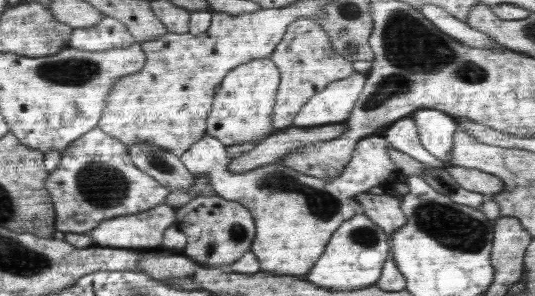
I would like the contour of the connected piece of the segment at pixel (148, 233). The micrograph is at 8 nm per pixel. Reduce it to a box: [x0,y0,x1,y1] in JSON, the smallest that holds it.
[90,202,175,251]

